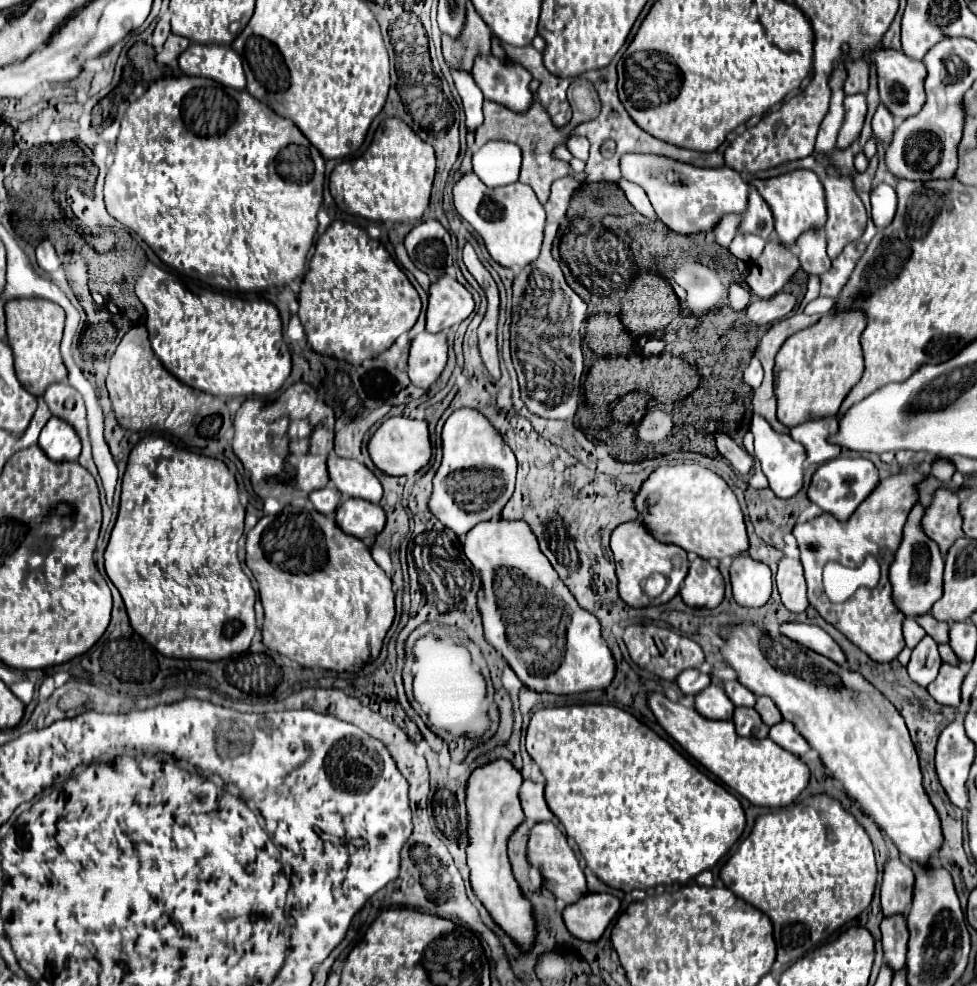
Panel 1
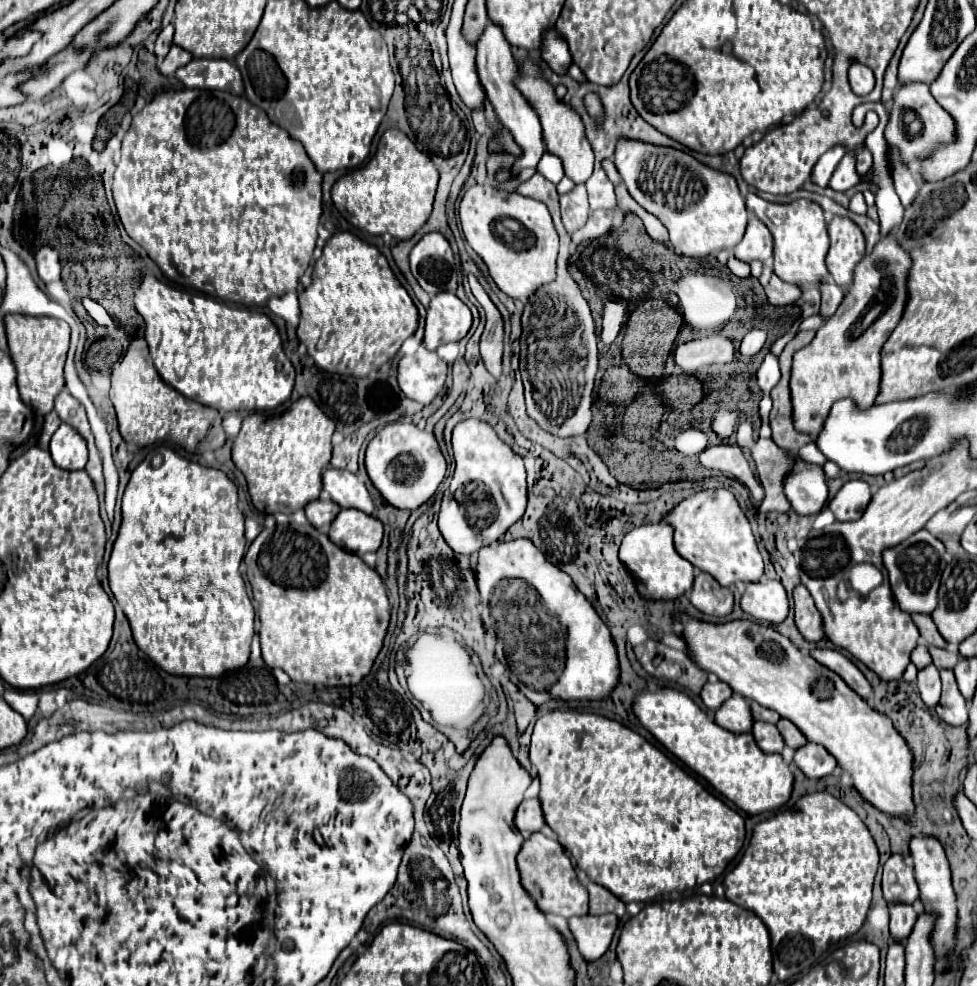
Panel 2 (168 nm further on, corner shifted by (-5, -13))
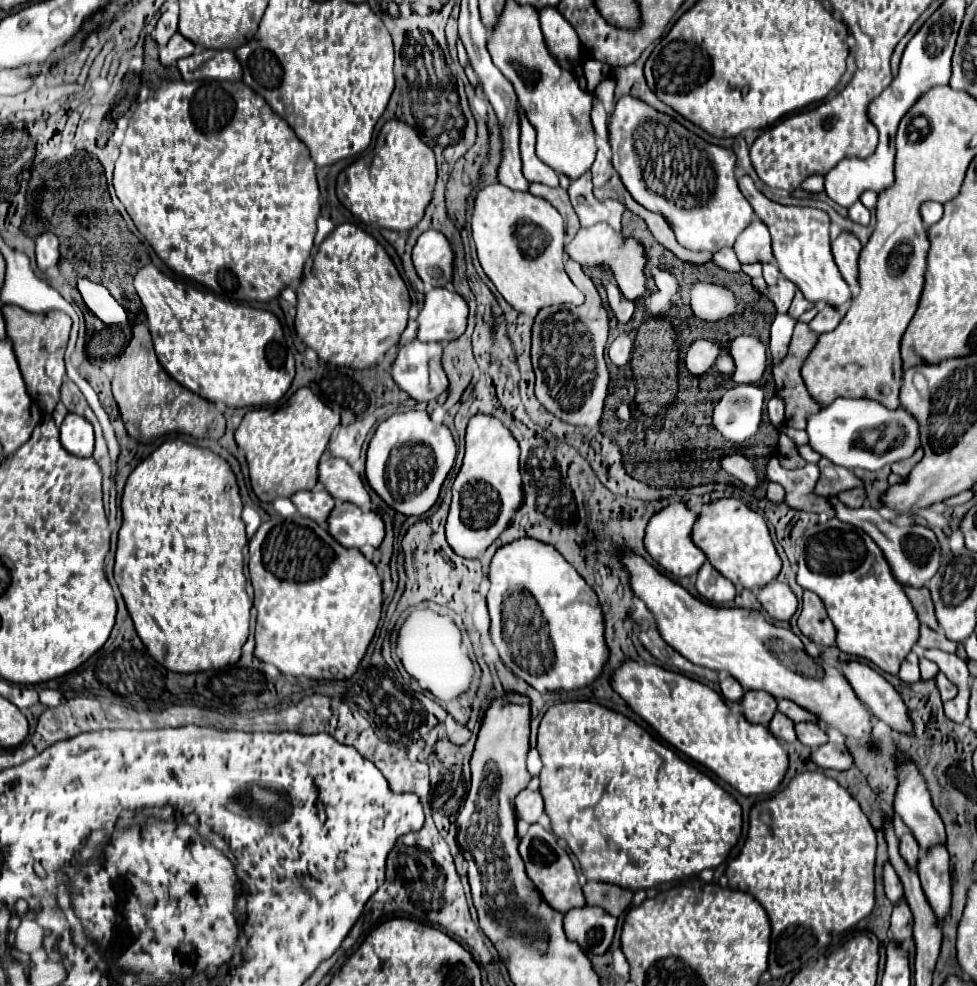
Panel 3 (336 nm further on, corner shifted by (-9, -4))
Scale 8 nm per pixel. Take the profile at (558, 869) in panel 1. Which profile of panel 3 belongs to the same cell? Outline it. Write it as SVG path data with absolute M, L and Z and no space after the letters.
M539 823L531 825L527 835L519 843L519 853L525 861L529 879L535 883L535 887L539 889L543 899L553 909L557 909L559 913L567 913L573 907L585 907L587 905L583 891L581 891L581 885L579 885L579 879L577 879L577 871L573 867L573 861L569 859L569 853L557 843L557 837L551 831L543 829Z

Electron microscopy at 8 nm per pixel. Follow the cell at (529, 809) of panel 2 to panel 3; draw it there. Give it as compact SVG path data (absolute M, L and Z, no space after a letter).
M523 789L515 799L515 813L519 819L523 819L527 823L537 823L539 817L545 813L541 793Z

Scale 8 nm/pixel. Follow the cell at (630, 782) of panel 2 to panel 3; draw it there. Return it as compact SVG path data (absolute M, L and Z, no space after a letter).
M567 701L567 703L557 703L551 705L539 725L539 737L537 737L537 751L543 761L543 769L539 773L541 779L541 795L545 799L545 813L551 819L551 829L557 837L565 839L569 849L577 855L581 863L581 871L589 881L605 881L613 885L621 885L623 889L639 891L639 889L649 889L659 883L675 881L675 879L685 879L699 875L703 869L715 869L719 867L727 857L729 851L737 845L741 837L741 827L743 827L743 817L741 817L741 805L727 793L723 791L717 783L713 783L705 773L683 761L673 749L665 747L657 739L653 739L643 727L639 727L635 721L627 719L621 713L615 713L599 703L591 701Z

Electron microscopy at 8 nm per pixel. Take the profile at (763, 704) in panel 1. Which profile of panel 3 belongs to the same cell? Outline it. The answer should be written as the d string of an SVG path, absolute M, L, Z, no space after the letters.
M811 721L795 723L795 733L797 733L797 739L807 747L819 747L827 741L827 733L823 733L819 725L811 725Z

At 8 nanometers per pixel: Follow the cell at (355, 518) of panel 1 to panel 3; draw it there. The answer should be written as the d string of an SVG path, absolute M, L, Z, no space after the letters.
M337 501L329 515L329 533L345 547L379 547L385 537L383 519L375 511L363 511L347 501Z

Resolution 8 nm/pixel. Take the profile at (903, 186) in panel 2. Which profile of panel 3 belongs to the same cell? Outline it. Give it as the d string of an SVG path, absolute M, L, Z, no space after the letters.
M925 201L925 203L921 205L921 217L923 217L925 227L937 223L937 221L941 219L941 215L943 215L943 205L939 205L939 203L935 203L935 201Z

